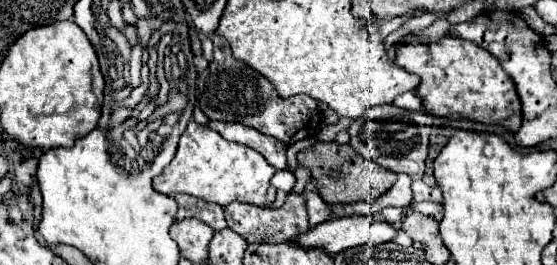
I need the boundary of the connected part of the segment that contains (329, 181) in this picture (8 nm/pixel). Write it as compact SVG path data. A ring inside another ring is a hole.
M320 141L312 149L300 151L298 153L298 163L310 169L312 179L316 181L316 189L318 189L320 197L328 205L336 205L336 203L344 203L346 205L346 203L358 203L358 201L374 201L382 193L386 193L396 181L396 173L392 173L392 171L384 169L382 165L362 157L350 145L340 145L336 141L330 141L330 143L322 143ZM334 169L342 169L342 175L334 177L332 175Z

